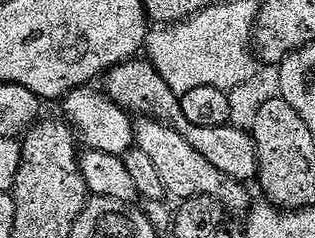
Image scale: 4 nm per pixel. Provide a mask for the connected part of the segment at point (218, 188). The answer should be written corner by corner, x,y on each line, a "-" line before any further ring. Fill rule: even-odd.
142,119
135,124
134,139
136,148
145,151
152,158
160,179
164,179
164,187
171,198
181,199
192,195
212,195
225,207
227,214
246,215
250,212
252,199
245,184
234,177
224,175
224,171
216,171
208,159
184,135
180,135
169,124
153,119
-
240,213
240,214
238,214

